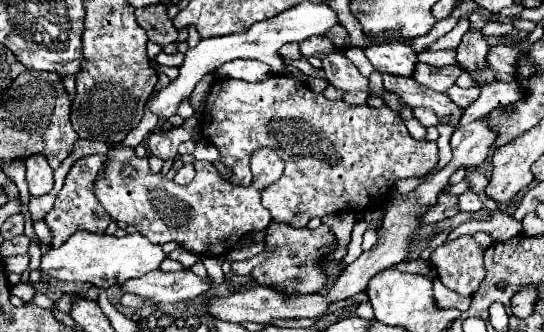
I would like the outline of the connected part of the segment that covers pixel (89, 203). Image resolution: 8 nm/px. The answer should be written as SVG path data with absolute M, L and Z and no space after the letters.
M88 155L88 157L82 157L78 159L70 173L66 175L66 181L64 181L64 187L60 189L58 197L56 197L56 203L52 207L52 211L44 217L46 225L50 227L54 239L52 239L52 245L62 245L72 233L76 231L90 231L90 233L104 233L108 223L110 223L110 215L106 213L106 209L100 205L100 201L96 199L94 195L94 183L96 183L96 177L100 177L106 169L106 155Z

